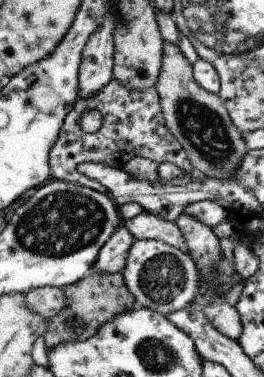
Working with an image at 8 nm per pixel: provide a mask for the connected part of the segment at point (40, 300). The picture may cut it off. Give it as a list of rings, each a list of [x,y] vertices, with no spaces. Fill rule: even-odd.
[[[54,286],[33,289],[26,294],[26,307],[44,319],[51,319],[66,307],[66,293]]]

